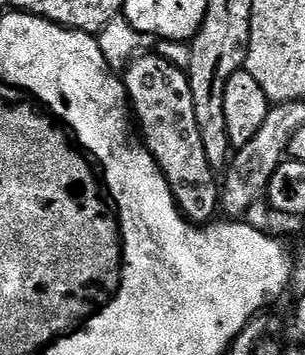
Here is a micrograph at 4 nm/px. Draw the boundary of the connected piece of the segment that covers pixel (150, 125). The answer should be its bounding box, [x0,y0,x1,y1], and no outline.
[122,52,221,224]

